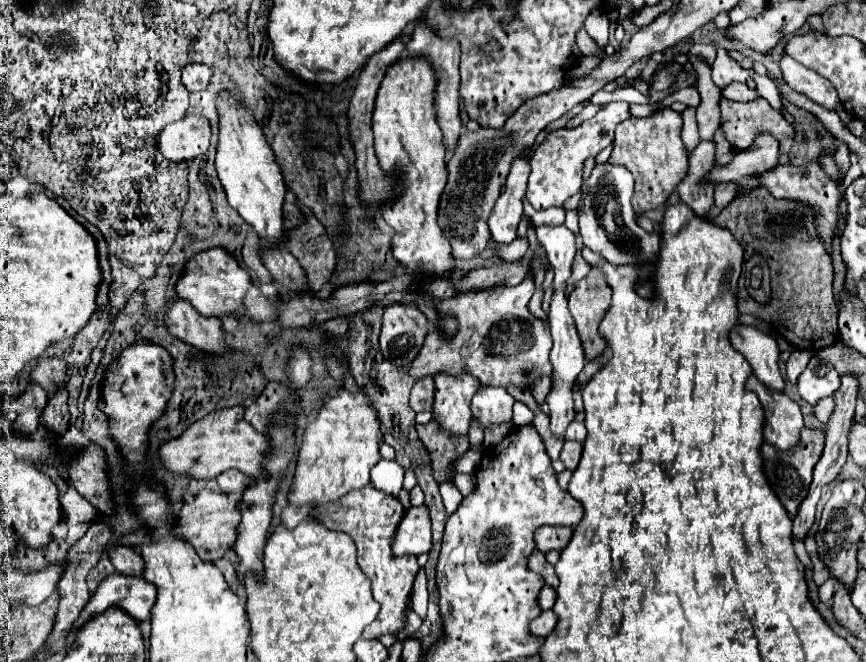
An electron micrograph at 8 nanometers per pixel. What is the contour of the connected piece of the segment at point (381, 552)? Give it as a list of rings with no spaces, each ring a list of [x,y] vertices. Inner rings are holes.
[[[369,482],[365,488],[343,496],[343,500],[339,500],[337,504],[319,506],[309,514],[311,520],[323,524],[325,528],[341,530],[341,532],[349,534],[357,546],[357,564],[365,572],[365,576],[371,580],[373,596],[381,604],[379,616],[363,630],[363,638],[367,638],[367,640],[379,638],[383,634],[395,634],[407,622],[405,620],[405,602],[407,602],[407,596],[411,592],[413,580],[419,572],[419,564],[417,564],[415,556],[395,558],[391,554],[391,548],[389,548],[391,536],[393,536],[403,512],[405,510],[397,498],[377,490]]]

